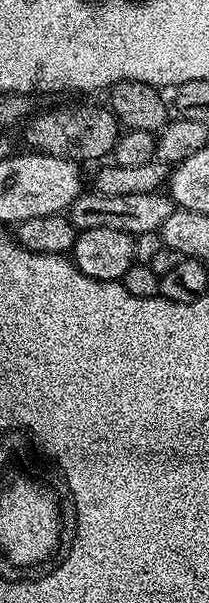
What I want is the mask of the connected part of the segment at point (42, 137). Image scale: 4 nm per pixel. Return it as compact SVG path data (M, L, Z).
M84 103L77 107L52 107L41 115L33 114L24 129L25 141L33 143L39 154L74 159L81 165L87 165L91 159L107 160L122 134L121 123L107 106L87 107Z

